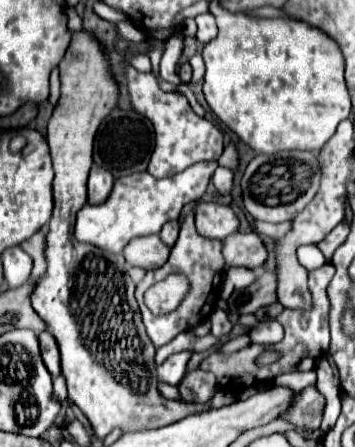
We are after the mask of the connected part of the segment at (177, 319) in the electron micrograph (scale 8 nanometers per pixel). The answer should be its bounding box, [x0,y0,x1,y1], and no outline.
[135,209,225,349]

